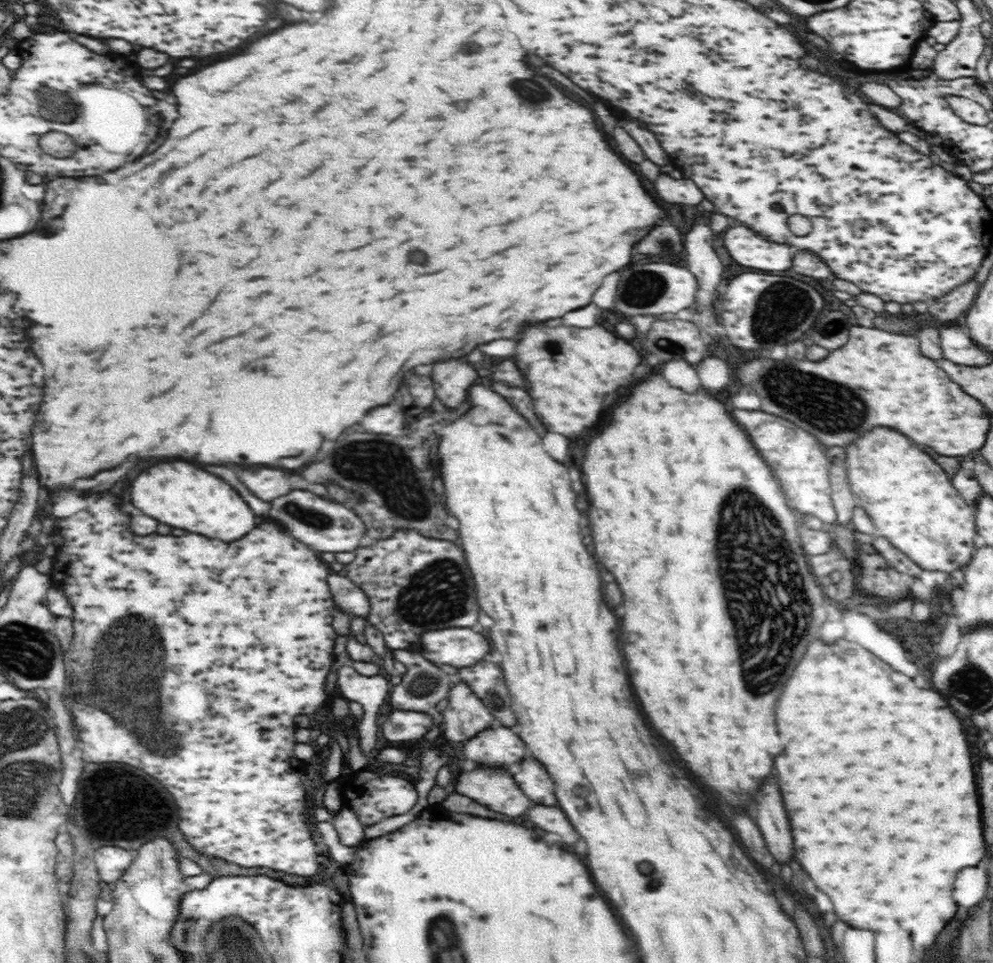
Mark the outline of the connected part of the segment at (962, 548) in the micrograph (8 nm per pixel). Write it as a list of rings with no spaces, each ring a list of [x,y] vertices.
[[[878,428],[862,436],[856,444],[848,446],[848,481],[852,492],[858,496],[858,504],[868,513],[878,535],[886,536],[892,544],[902,550],[922,570],[952,573],[968,566],[976,548],[977,528],[975,505],[970,505],[960,492],[952,486],[946,472],[920,448],[916,448],[906,436]]]

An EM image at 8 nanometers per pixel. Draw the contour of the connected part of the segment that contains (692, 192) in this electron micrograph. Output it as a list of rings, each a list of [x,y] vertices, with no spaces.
[[[660,176],[654,184],[654,192],[662,202],[668,202],[668,204],[696,206],[704,200],[700,188],[686,178],[674,180],[674,178],[668,178],[668,176]]]

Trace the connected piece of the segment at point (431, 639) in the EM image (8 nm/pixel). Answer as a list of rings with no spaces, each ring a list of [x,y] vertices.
[[[470,628],[432,630],[420,638],[420,652],[428,660],[456,668],[468,668],[480,662],[488,650],[488,640]]]

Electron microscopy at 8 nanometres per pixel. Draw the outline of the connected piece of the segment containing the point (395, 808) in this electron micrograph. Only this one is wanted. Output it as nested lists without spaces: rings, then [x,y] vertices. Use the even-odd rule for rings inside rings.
[[[360,772],[352,780],[348,780],[344,786],[344,796],[348,804],[352,804],[358,810],[360,818],[368,824],[376,824],[381,818],[404,814],[412,810],[418,802],[418,792],[410,782],[392,776],[378,776],[372,772]]]

